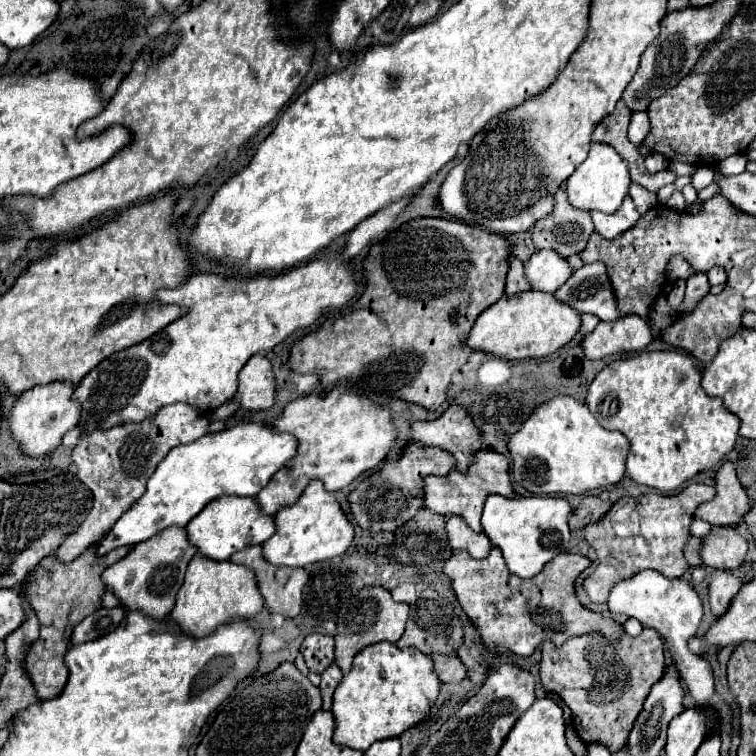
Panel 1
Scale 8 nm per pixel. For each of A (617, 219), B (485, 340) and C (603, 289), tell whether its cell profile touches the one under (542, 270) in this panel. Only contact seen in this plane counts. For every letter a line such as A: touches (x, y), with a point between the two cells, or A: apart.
A: apart
B: touches (543, 291)
C: touches (564, 283)

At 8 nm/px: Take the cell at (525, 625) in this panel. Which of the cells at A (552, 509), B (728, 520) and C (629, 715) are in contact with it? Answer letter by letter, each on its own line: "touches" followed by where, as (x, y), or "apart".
A: touches (516, 574)
B: apart
C: touches (595, 632)

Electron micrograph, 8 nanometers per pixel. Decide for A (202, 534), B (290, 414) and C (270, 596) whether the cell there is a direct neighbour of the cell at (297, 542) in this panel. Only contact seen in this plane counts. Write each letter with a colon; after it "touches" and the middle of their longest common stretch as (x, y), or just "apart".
A: touches (275, 530)
B: touches (304, 491)
C: touches (279, 566)

